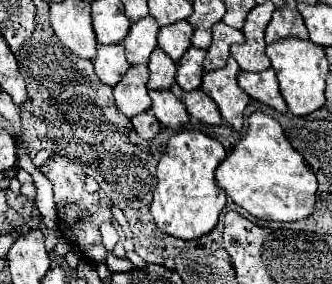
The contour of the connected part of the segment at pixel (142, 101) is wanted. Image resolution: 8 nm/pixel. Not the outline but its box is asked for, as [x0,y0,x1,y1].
[113,65,151,117]

